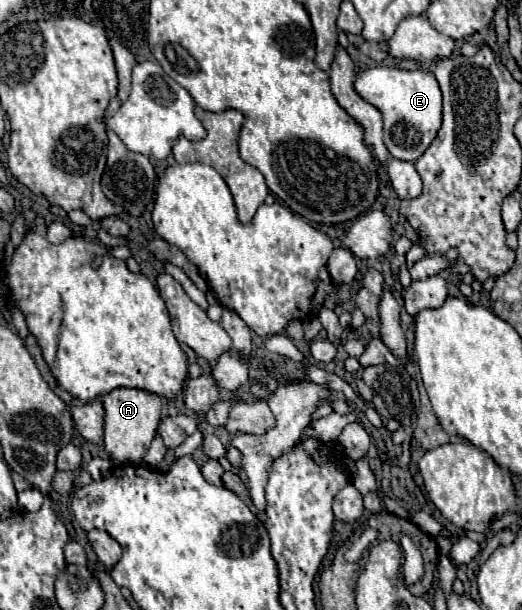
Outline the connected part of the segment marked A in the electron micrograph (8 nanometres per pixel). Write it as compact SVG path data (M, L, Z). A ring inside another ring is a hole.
M114 389L102 397L104 405L104 447L112 455L112 461L116 465L132 465L142 463L142 457L146 455L156 427L160 425L160 411L162 401L156 393L144 391L144 389Z

